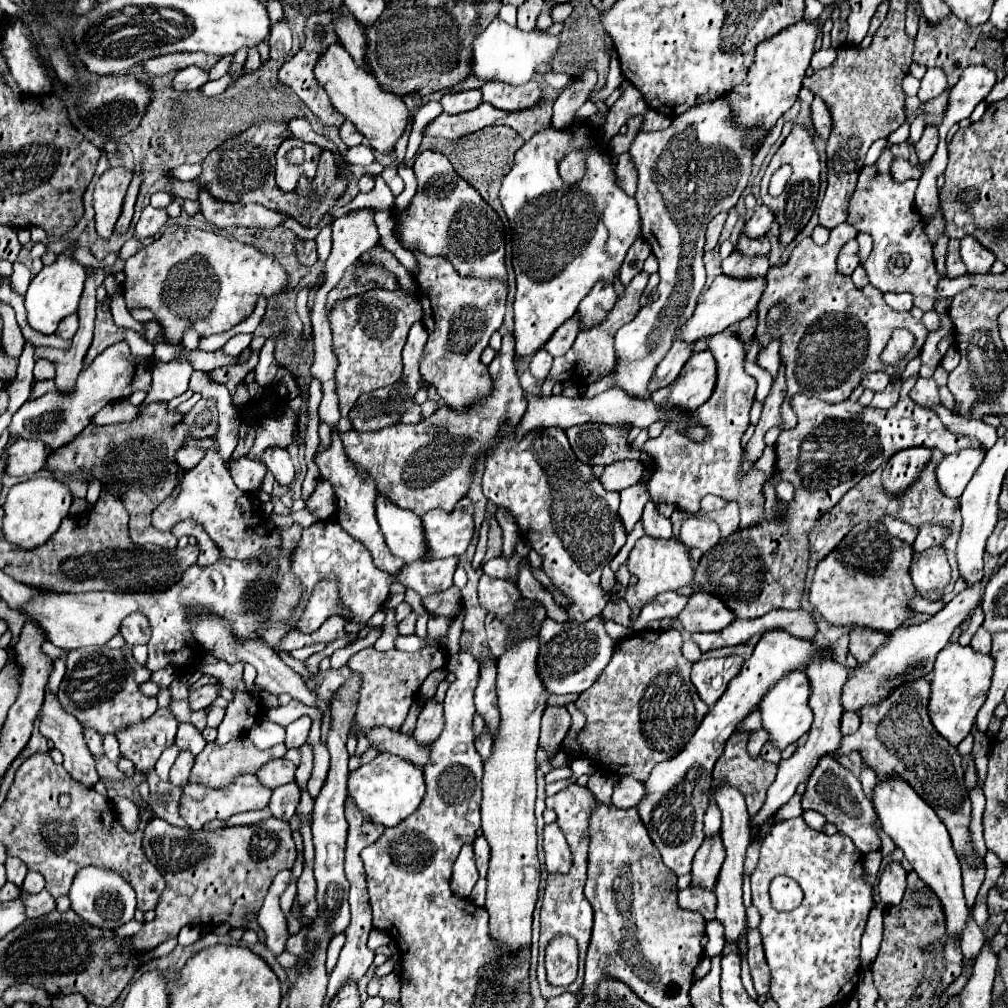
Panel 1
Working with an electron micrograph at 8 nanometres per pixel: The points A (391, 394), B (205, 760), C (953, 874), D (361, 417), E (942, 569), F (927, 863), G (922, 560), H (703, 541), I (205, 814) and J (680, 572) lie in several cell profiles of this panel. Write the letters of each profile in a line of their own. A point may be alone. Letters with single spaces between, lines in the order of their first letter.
A D
B
C F
E G
H
I
J

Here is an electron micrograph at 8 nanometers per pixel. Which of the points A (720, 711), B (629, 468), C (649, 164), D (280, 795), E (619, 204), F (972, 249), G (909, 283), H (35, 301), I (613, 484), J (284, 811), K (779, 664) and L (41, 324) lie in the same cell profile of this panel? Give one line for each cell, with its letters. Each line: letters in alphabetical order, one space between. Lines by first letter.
A K
B I
C
D J
E
F
G
H L

